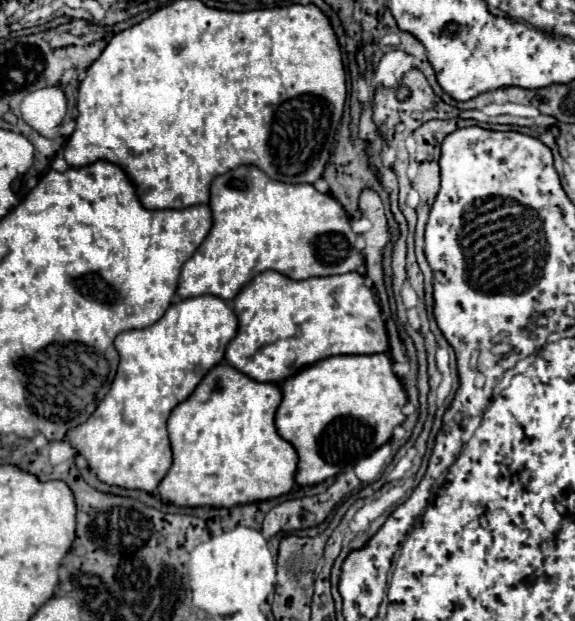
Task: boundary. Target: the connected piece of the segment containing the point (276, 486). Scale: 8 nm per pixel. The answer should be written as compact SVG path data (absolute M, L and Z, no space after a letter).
M228 362L216 364L196 390L170 412L168 436L172 444L172 466L158 484L160 498L176 506L230 508L234 504L250 504L288 494L294 486L298 454L292 444L276 432L274 414L280 402L282 392L276 384L256 382L242 372L236 372Z

